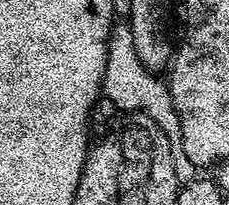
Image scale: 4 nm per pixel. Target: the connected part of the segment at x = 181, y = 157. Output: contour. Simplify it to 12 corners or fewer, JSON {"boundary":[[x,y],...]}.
{"boundary":[[131,24],[112,26],[102,94],[165,133],[180,184],[197,178],[171,88],[137,55]]}

